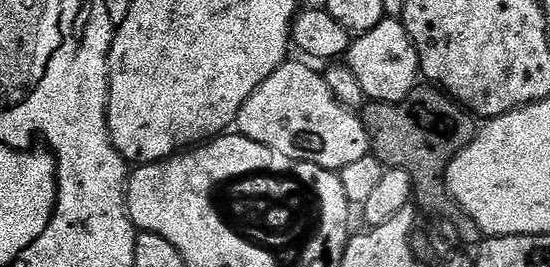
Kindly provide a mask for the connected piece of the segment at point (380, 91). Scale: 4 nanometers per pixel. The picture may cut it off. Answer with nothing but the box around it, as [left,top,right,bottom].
[345,19,421,102]

